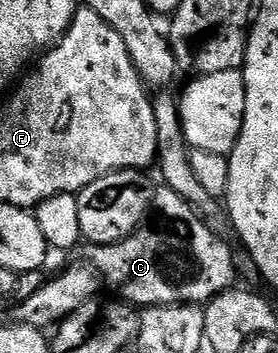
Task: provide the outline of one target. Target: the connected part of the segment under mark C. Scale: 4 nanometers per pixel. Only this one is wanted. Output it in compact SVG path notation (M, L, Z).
M163 184L158 185L153 191L153 201L149 208L149 213L144 222L129 234L123 240L113 243L111 246L98 246L94 245L93 250L87 258L88 265L92 266L94 270L97 271L100 281L105 282L114 290L116 297L118 299L124 300L126 303L132 304L137 308L148 308L150 306L175 306L178 304L204 304L209 301L209 299L215 297L217 294L222 294L224 290L230 289L234 285L233 278L238 277L237 263L235 261L235 253L220 238L218 231L214 227L210 226L200 214L197 213L195 208L191 208L191 204L187 204L187 200L183 200L183 196L179 196L179 192L171 192L171 188L167 188Z

